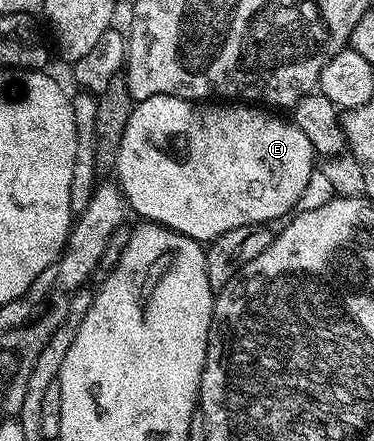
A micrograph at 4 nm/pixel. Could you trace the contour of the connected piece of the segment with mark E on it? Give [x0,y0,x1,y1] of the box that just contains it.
[114,95,314,243]

